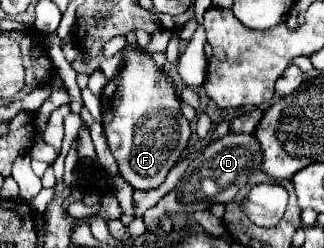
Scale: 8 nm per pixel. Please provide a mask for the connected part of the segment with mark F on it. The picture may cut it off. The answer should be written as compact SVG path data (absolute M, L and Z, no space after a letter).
M124 46L124 66L102 90L102 126L120 176L136 190L158 188L190 138L190 122L180 112L172 76L140 46Z

